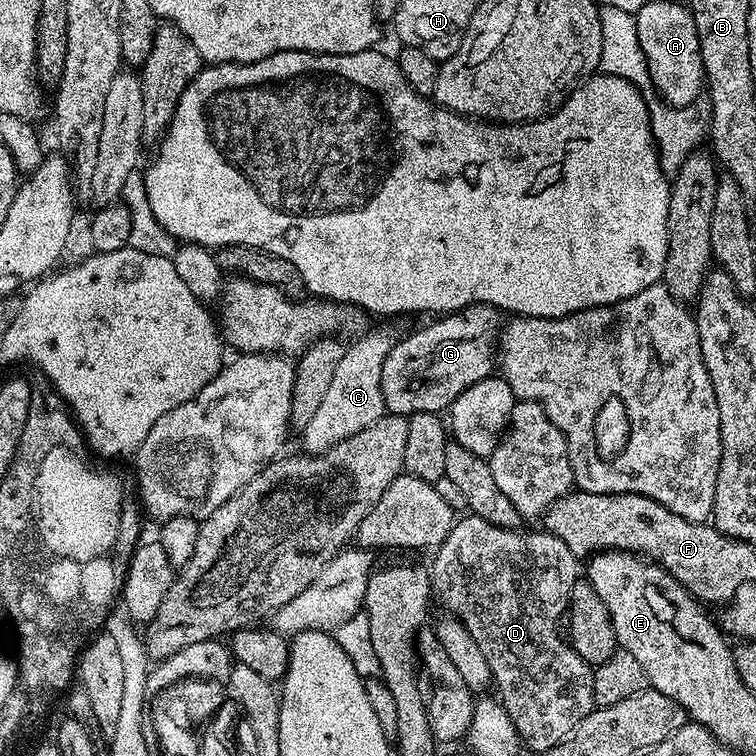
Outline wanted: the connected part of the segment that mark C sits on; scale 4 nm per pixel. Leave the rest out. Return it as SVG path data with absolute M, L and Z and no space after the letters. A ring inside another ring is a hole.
M367 331L359 338L353 339L356 341L345 347L324 401L318 405L314 418L310 418L310 422L306 422L306 426L302 429L305 453L319 454L330 450L338 442L358 434L358 430L366 430L374 426L378 418L385 416L386 409L382 398L382 364L390 354L394 336L388 332L372 331Z

